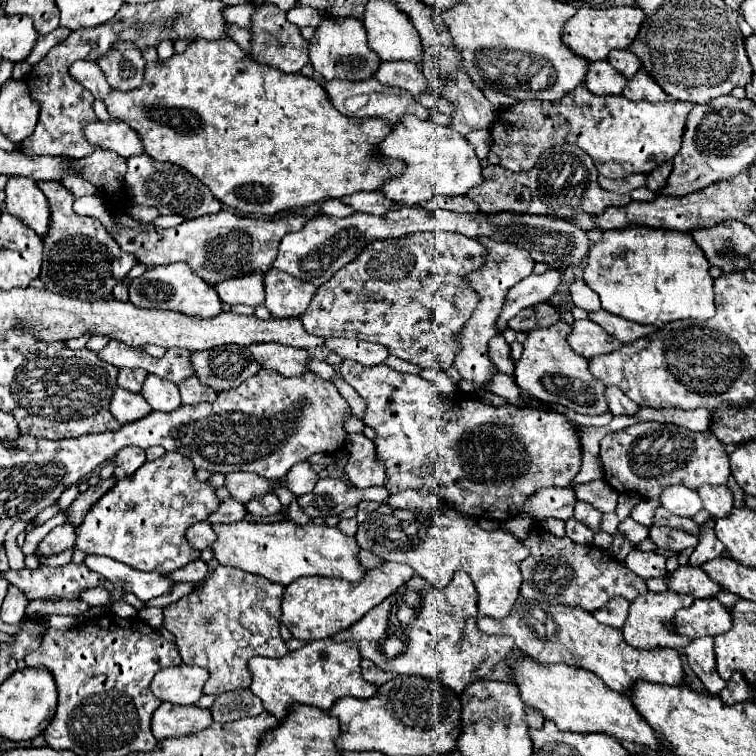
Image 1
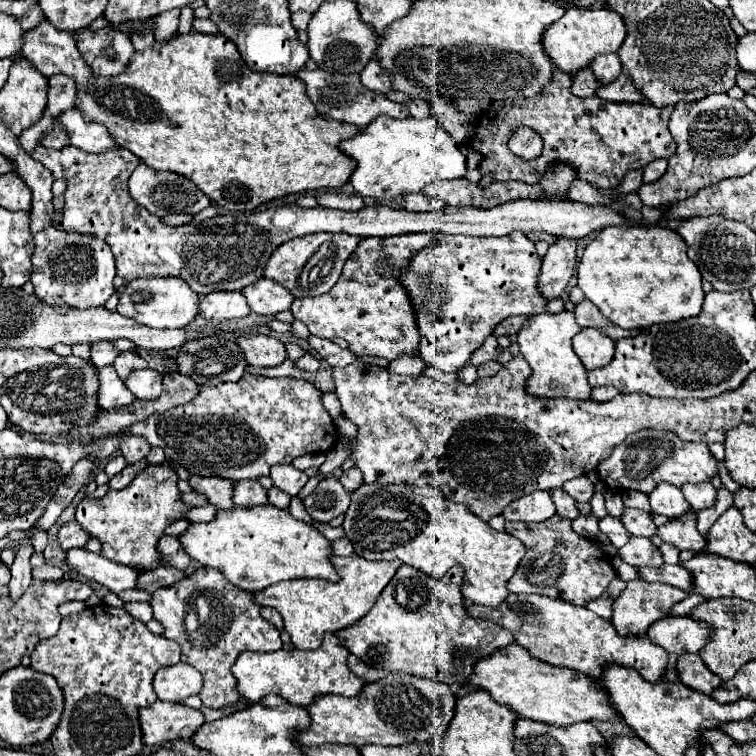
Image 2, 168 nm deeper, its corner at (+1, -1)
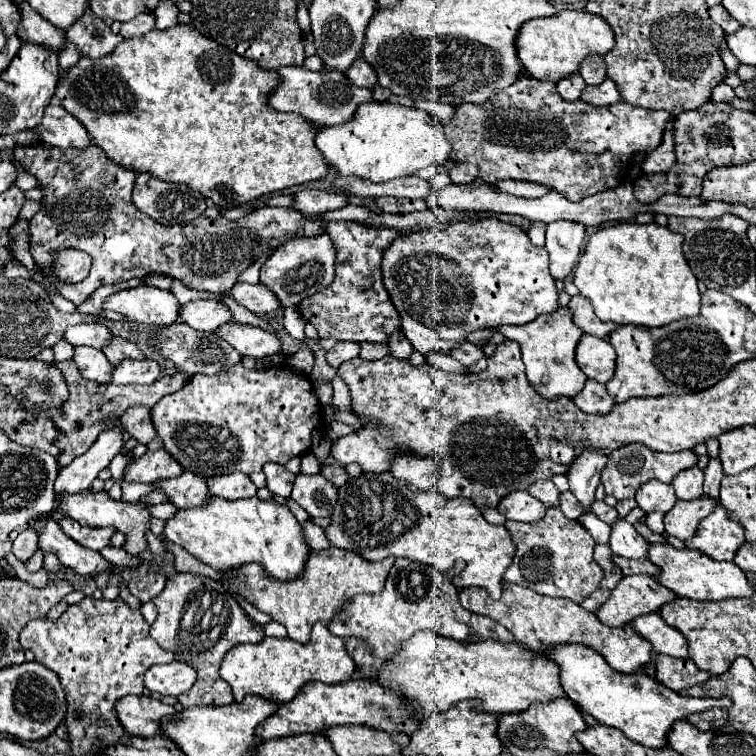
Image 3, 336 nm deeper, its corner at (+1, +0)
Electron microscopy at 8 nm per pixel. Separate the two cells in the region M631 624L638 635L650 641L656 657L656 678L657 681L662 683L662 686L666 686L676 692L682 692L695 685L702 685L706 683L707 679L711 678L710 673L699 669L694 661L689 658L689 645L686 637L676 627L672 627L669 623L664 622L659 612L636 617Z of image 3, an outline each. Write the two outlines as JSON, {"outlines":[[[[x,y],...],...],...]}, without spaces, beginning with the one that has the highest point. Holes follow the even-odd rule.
{"outlines":[[[[659,612],[636,617],[631,624],[638,635],[650,641],[654,655],[662,654],[674,658],[689,657],[686,637],[676,627],[664,622]]],[[[662,654],[655,657],[657,681],[673,691],[688,690],[695,685],[706,683],[706,680],[711,678],[710,673],[699,669],[689,657],[674,658]]]]}

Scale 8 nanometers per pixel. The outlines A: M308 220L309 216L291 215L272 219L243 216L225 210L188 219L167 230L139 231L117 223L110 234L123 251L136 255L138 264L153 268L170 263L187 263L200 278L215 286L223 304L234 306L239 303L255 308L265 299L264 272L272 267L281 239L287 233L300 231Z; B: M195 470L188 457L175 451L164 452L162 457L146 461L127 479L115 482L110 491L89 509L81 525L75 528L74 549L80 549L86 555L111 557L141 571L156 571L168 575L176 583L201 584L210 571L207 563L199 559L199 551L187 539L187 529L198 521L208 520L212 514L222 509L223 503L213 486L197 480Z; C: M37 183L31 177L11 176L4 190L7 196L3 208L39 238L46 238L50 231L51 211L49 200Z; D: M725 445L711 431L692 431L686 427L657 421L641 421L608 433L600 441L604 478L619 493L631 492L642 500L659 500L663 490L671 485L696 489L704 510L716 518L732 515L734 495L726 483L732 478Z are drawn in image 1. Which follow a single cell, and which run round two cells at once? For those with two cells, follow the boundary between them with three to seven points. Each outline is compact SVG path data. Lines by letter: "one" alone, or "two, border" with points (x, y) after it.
A: two, border (263, 272), (240, 273), (221, 280), (216, 286)
B: two, border (198, 559), (196, 558), (167, 574)
C: one
D: two, border (725, 484), (706, 483), (698, 490)

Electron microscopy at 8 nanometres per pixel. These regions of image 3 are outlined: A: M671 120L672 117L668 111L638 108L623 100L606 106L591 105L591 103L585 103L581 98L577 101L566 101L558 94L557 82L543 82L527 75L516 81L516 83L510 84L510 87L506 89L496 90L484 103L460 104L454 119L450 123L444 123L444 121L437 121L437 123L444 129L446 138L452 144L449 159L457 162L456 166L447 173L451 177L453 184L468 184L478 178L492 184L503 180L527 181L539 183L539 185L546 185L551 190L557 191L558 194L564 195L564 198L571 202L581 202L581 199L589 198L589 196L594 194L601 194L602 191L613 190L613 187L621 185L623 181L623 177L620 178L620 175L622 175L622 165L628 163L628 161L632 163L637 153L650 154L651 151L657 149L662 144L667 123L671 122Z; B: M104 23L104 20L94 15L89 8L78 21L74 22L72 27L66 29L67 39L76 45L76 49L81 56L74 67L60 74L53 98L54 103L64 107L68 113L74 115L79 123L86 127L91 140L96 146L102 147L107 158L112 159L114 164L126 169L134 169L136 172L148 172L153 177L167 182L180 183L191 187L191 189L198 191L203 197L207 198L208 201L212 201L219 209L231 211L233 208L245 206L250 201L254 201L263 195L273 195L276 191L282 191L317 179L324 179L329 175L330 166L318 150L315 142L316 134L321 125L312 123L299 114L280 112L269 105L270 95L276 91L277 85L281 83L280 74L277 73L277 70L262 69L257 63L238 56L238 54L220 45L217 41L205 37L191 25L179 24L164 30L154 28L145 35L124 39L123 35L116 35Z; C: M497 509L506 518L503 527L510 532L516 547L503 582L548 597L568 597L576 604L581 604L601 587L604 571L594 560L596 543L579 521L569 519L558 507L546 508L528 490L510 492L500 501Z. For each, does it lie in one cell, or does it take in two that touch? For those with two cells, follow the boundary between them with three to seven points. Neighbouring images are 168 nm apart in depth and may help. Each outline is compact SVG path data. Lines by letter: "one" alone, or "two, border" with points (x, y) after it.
A: one
B: two, border (124, 40), (110, 54), (95, 59), (88, 56), (80, 56)
C: two, border (547, 508), (535, 522), (506, 520)

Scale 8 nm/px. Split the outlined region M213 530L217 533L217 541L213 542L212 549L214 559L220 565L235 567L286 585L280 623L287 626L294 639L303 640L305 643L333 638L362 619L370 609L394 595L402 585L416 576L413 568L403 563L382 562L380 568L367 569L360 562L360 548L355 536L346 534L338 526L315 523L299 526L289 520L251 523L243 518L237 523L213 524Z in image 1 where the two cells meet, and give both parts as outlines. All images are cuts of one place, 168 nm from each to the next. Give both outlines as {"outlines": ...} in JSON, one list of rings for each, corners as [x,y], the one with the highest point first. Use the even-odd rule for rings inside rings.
{"outlines":[[[[243,518],[237,523],[213,524],[213,530],[217,533],[217,541],[213,542],[212,549],[214,559],[220,565],[260,575],[281,585],[287,586],[296,579],[308,576],[359,583],[368,570],[360,562],[360,548],[355,536],[346,534],[338,526],[315,523],[299,526],[289,520],[251,523]]],[[[382,562],[380,568],[368,569],[359,583],[330,577],[301,577],[286,586],[280,623],[287,626],[294,639],[305,643],[333,638],[362,619],[370,609],[380,605],[387,597],[394,595],[415,576],[415,571],[407,564]]]]}

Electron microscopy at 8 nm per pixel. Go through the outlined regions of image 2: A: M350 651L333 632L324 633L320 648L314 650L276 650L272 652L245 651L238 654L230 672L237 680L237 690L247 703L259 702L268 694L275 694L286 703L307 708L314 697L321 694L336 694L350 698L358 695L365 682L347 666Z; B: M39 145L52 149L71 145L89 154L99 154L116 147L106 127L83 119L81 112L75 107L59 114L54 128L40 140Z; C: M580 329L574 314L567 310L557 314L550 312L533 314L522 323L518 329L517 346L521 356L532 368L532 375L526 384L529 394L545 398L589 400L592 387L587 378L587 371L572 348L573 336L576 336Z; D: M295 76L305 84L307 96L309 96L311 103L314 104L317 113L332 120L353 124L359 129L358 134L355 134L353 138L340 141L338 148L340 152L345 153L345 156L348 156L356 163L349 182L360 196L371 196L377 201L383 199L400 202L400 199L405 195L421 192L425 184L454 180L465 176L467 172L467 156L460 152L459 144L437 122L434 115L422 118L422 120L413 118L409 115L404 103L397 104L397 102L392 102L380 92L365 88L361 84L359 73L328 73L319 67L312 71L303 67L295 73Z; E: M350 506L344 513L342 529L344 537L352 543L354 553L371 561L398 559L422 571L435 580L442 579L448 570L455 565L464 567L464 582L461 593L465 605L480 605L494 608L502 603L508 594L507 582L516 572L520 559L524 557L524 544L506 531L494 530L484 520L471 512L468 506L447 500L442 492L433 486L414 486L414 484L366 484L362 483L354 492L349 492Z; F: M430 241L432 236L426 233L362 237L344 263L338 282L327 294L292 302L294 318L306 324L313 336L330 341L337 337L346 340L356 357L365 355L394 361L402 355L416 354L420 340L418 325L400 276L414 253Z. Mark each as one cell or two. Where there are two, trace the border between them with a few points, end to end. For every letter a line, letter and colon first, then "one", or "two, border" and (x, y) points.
A: one
B: two, border (57, 120), (64, 132), (69, 144)
C: one
D: two, border (409, 115), (400, 118), (380, 114), (370, 123), (359, 129)
E: one
F: one

